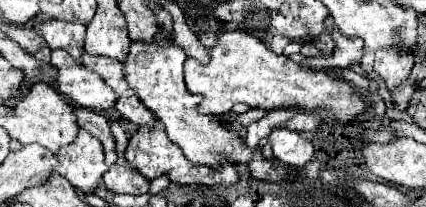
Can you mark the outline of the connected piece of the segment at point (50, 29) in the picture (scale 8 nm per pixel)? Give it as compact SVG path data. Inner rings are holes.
M43 21L41 35L47 41L49 49L63 49L75 59L83 55L83 41L85 41L85 27L79 23L69 21Z

